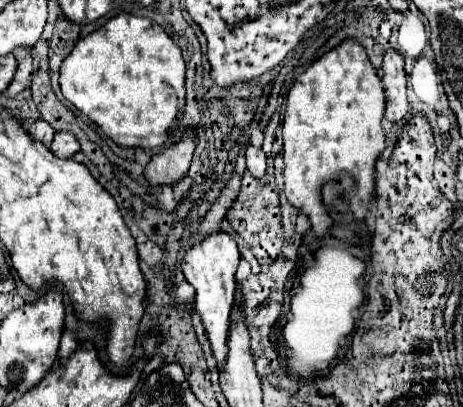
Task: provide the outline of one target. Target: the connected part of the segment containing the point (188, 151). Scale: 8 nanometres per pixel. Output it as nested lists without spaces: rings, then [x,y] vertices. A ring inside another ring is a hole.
[[[187,128],[185,136],[177,144],[165,148],[163,152],[151,158],[151,162],[145,168],[147,180],[151,184],[175,184],[187,174],[193,150],[195,150],[195,130]]]

